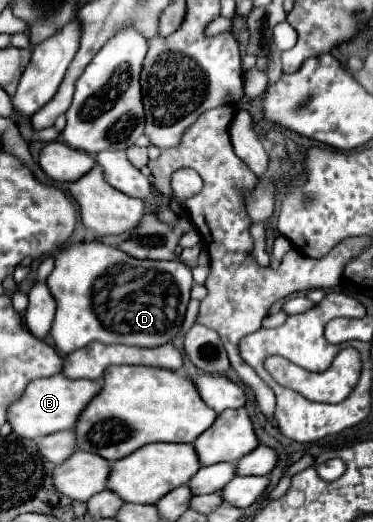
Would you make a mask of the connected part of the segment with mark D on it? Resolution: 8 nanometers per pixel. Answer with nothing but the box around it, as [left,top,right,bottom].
[47,241,193,355]

